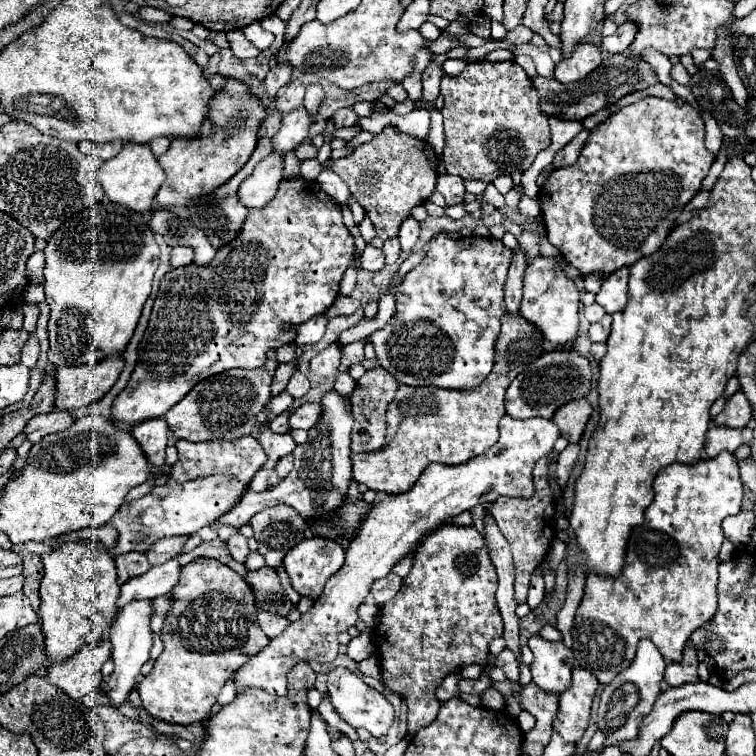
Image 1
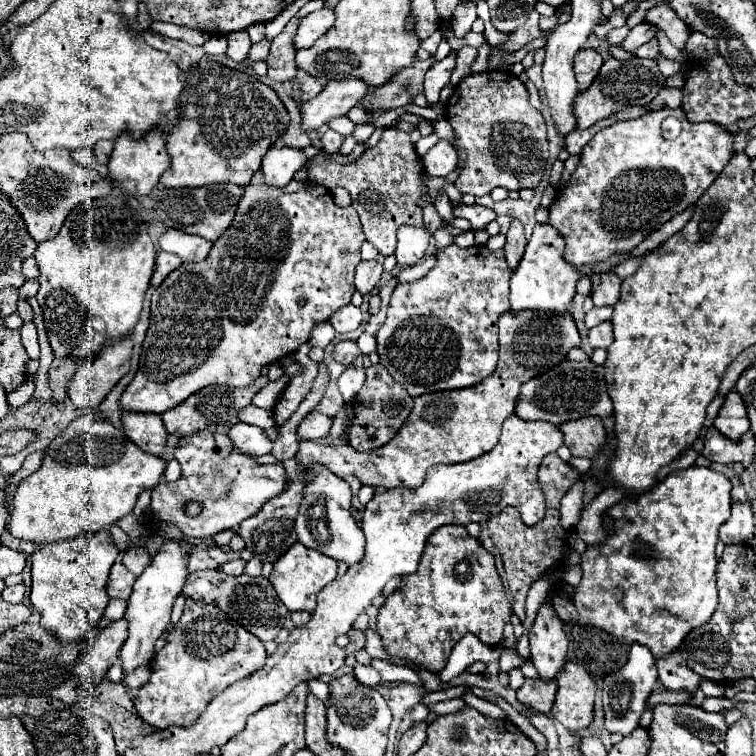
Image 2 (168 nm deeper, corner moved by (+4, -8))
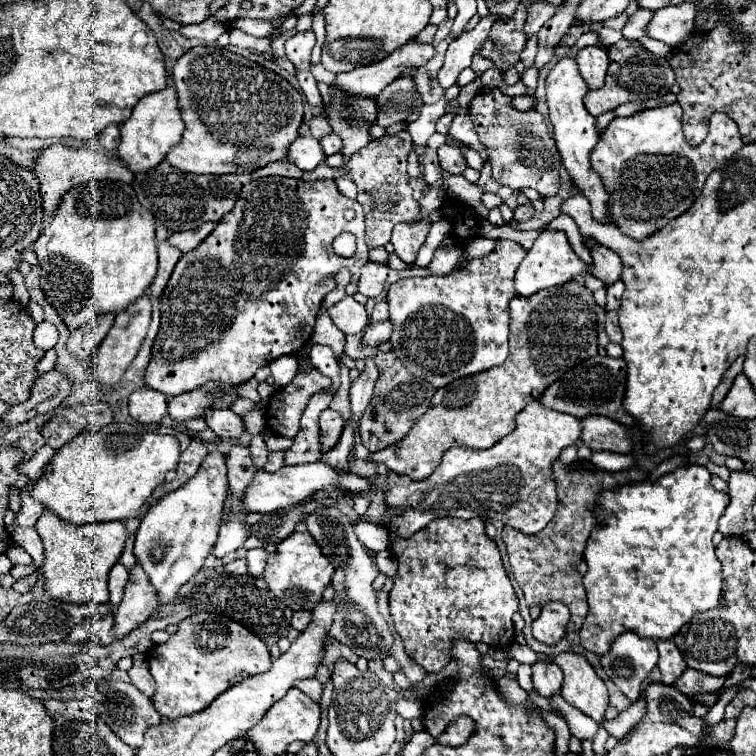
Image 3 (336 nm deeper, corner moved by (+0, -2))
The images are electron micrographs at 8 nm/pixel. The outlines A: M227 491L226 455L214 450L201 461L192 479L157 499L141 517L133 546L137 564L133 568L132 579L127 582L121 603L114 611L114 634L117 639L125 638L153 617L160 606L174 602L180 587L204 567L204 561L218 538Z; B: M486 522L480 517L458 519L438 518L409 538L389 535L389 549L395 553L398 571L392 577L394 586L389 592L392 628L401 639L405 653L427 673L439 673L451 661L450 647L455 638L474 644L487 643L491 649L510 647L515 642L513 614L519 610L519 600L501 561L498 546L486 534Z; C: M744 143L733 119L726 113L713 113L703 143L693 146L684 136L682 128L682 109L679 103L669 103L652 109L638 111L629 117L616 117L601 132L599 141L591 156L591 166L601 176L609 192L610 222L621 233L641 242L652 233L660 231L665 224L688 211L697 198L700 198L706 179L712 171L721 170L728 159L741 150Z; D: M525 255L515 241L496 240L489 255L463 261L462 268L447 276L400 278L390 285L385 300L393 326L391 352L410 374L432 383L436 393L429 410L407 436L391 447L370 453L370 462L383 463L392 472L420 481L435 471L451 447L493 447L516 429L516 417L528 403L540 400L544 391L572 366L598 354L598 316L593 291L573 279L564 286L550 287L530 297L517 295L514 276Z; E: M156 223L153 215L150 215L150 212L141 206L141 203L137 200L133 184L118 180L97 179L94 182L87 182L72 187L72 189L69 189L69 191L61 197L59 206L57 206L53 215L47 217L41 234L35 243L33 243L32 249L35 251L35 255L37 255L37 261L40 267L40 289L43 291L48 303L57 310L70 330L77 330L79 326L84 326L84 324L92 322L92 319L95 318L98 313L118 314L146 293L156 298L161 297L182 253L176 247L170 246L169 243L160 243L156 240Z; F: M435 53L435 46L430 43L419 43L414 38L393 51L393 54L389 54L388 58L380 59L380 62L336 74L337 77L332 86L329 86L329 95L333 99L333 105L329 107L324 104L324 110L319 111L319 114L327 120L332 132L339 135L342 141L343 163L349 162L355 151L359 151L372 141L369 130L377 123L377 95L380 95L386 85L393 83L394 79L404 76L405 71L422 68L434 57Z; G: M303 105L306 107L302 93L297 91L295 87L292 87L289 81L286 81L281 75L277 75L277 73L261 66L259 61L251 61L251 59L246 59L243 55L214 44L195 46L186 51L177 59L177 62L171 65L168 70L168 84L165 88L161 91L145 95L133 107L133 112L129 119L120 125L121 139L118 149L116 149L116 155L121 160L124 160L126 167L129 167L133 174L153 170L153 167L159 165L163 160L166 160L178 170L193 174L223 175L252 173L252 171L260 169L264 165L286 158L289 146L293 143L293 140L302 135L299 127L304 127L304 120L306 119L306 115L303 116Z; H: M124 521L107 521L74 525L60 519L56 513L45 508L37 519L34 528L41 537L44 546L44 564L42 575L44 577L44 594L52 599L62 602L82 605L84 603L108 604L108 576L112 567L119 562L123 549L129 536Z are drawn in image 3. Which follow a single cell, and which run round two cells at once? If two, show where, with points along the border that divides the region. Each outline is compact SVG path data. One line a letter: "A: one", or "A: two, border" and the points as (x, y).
A: two, border (137, 564), (144, 571), (150, 584), (156, 591), (157, 601), (160, 605)
B: one
C: one
D: two, border (516, 294), (508, 303), (509, 349), (506, 359), (496, 366), (462, 376), (436, 388)
E: two, border (158, 242), (157, 270), (148, 286), (149, 292)
F: two, border (332, 86), (334, 85), (346, 93), (359, 96), (373, 96), (375, 98)
G: two, border (170, 67), (184, 128), (179, 140), (165, 155), (166, 159)
H: one

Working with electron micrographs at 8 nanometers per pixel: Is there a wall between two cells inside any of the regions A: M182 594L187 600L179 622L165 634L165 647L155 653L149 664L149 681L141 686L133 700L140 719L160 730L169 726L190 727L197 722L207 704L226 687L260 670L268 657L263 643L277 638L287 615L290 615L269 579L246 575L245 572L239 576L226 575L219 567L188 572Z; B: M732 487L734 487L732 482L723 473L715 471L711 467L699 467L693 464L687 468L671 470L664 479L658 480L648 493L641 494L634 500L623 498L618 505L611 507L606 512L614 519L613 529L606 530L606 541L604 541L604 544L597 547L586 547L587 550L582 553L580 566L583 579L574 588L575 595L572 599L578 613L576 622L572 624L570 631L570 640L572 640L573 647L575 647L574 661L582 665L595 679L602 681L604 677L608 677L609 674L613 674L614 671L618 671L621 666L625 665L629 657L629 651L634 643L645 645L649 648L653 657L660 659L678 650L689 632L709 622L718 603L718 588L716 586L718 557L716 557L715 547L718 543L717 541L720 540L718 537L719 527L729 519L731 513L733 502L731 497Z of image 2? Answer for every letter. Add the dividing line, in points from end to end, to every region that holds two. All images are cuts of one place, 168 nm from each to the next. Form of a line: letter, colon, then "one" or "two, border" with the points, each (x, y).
A: two, border (187, 599), (215, 603), (227, 615), (255, 634), (263, 642)
B: one

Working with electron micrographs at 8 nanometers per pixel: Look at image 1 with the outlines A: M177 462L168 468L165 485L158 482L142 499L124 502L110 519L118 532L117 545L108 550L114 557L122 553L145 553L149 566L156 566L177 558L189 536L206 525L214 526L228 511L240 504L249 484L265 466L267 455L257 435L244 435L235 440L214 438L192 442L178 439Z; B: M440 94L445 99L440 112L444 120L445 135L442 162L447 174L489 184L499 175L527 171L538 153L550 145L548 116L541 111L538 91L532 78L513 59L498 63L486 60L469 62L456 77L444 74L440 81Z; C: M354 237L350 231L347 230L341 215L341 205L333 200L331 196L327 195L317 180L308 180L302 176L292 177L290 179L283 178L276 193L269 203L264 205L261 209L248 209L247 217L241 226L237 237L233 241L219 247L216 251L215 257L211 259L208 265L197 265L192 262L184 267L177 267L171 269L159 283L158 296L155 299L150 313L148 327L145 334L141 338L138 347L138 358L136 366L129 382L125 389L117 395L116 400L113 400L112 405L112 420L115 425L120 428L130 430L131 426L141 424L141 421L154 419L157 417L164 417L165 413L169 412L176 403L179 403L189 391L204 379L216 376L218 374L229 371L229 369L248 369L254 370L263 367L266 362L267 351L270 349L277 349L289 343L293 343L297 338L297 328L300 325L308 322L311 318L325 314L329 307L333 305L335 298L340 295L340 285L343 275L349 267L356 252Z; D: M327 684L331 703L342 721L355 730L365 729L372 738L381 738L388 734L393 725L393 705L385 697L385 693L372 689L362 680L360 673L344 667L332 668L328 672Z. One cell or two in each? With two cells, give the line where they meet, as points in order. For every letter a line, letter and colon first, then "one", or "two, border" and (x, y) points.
A: two, border (188, 536), (175, 534), (163, 537), (156, 541), (145, 553)
B: one
C: one
D: one

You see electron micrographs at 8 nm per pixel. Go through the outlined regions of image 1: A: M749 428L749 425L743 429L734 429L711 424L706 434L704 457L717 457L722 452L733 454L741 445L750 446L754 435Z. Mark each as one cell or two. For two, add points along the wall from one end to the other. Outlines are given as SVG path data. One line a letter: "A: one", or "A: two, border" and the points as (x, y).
A: one

